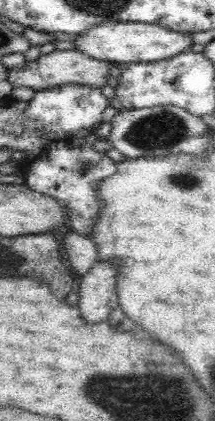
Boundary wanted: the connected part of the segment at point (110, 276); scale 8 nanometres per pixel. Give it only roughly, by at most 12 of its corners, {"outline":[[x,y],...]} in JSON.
{"outline":[[96,261],[78,287],[86,325],[118,307],[116,261]]}

